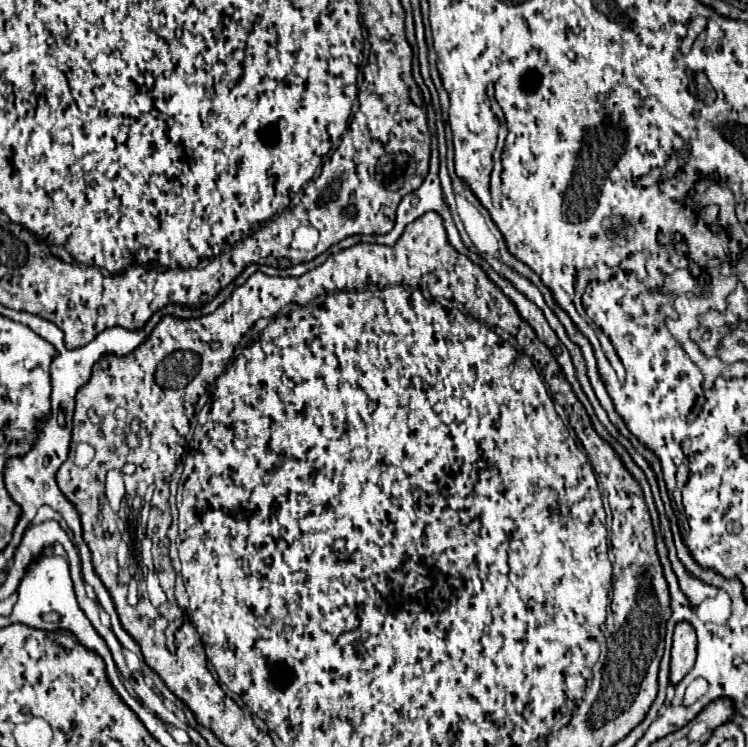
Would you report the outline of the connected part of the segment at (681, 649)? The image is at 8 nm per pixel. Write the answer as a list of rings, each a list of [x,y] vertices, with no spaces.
[[[688,622],[676,624],[670,654],[670,686],[676,686],[694,666],[696,660],[696,634]]]

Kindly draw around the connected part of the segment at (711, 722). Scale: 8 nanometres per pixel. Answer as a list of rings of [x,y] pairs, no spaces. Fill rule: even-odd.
[[[718,700],[718,702],[712,702],[710,706],[706,706],[700,712],[696,722],[704,722],[704,724],[708,724],[708,730],[714,730],[716,726],[724,724],[728,718],[732,718],[730,702],[728,700]]]

